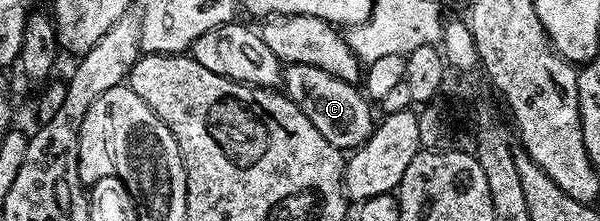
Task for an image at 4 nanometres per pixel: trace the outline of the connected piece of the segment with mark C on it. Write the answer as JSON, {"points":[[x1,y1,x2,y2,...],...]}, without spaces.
{"points":[[286,65,281,88,285,95,299,107,301,114,305,114,305,118,309,118,309,122,313,122,313,126,321,130,325,142,329,142,335,148,357,149,375,131,377,116,371,113,372,105,368,97,356,85,341,82,341,78,333,78,333,74,325,74,325,70,317,70,317,66]]}

